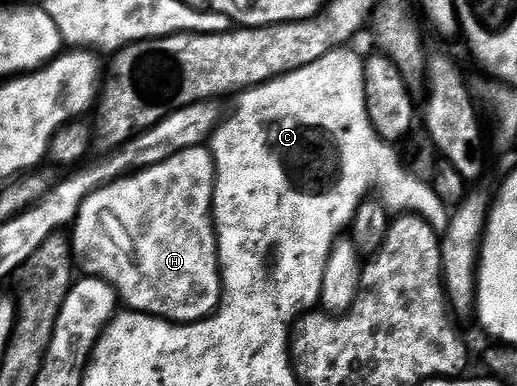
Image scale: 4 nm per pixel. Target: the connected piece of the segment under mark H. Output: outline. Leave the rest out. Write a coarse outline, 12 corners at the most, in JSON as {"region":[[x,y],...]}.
{"region":[[207,145],[85,193],[85,275],[129,311],[209,317]]}

